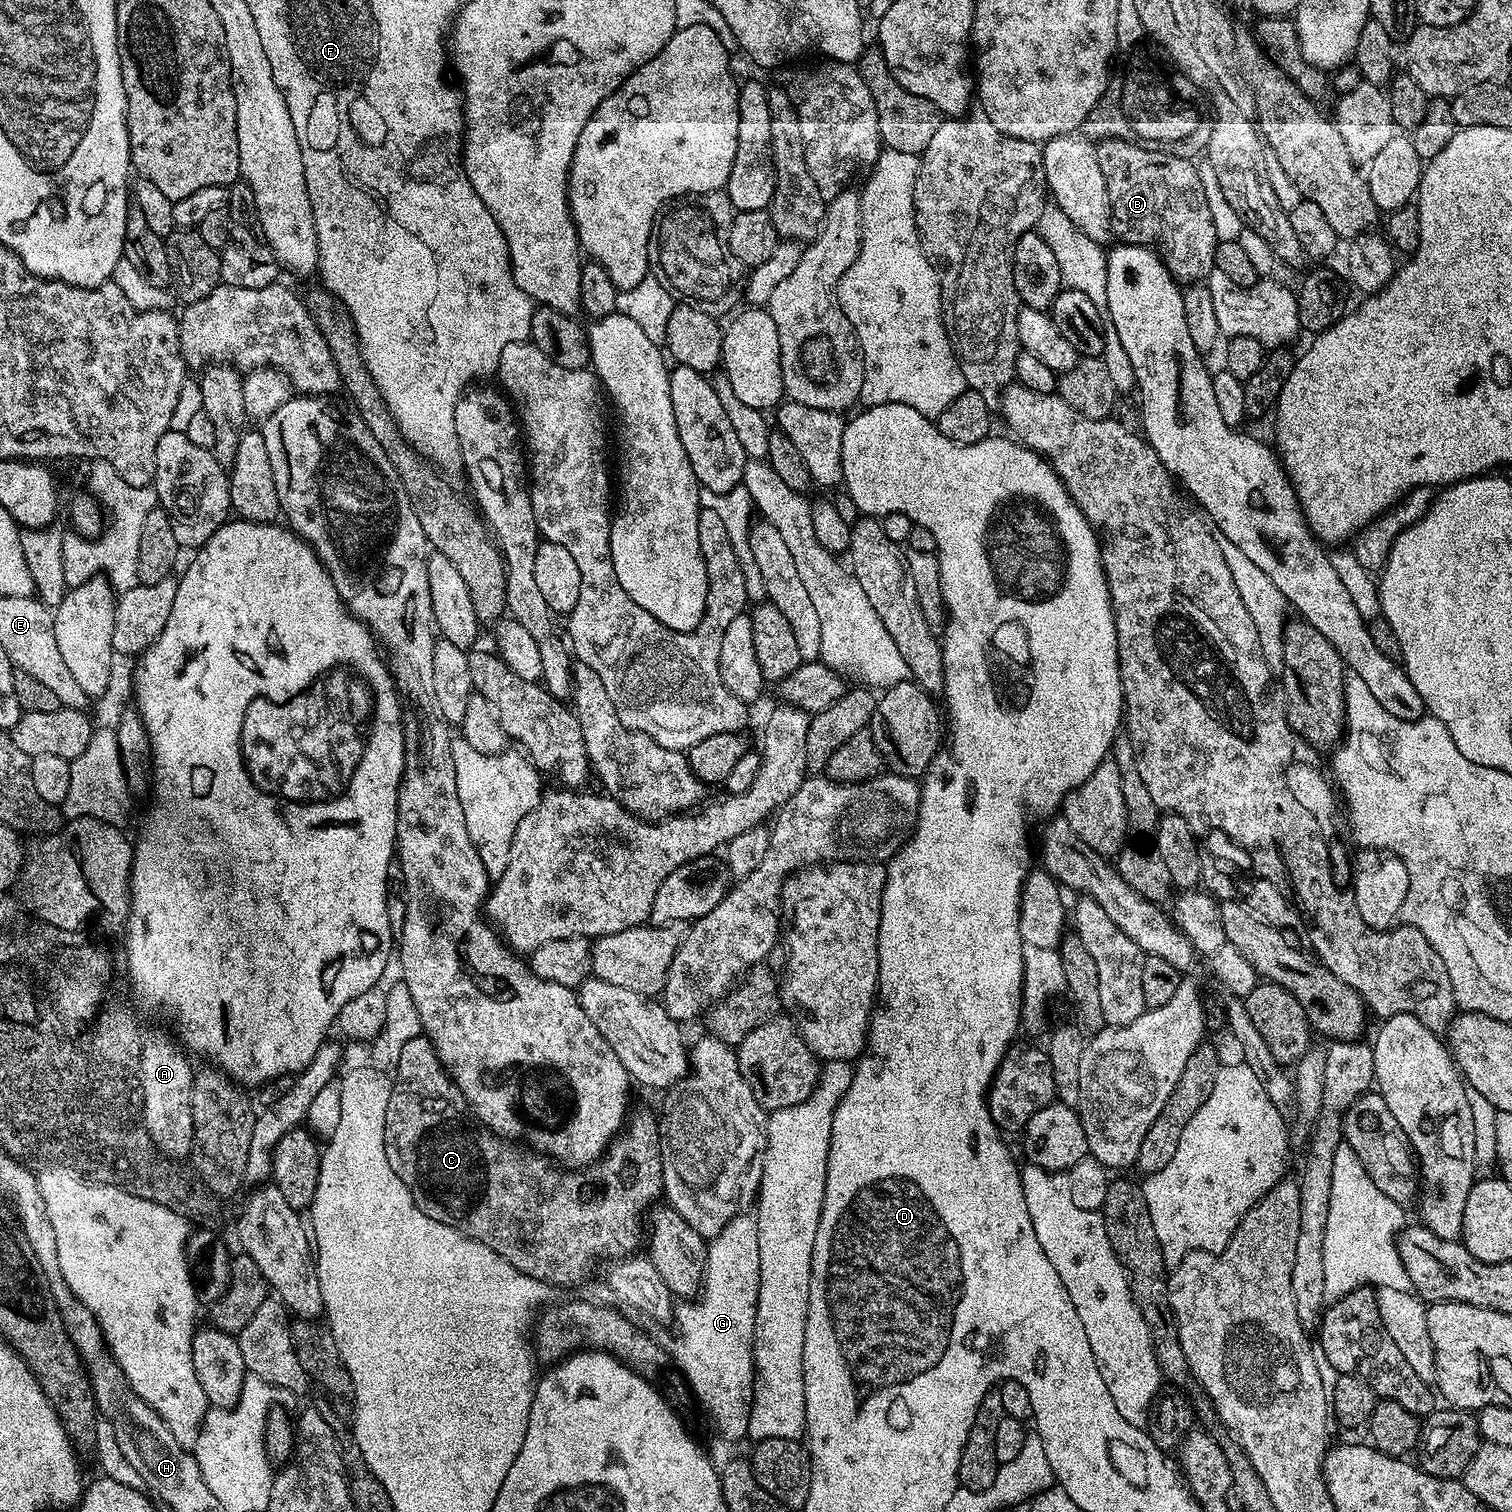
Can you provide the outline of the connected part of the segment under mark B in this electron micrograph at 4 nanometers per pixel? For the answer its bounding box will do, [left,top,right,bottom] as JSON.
[1096,140,1218,286]

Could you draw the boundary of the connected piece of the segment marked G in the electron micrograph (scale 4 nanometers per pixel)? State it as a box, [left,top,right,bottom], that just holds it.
[664,1212,761,1442]

